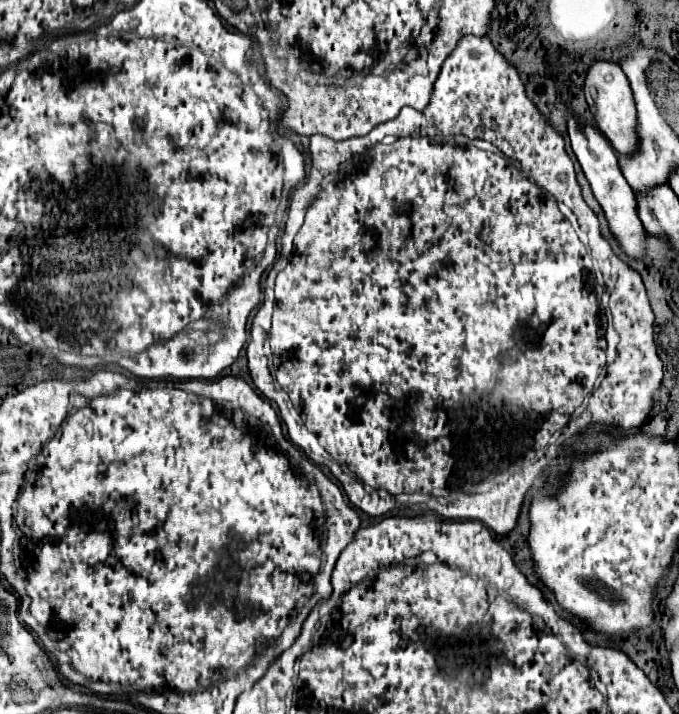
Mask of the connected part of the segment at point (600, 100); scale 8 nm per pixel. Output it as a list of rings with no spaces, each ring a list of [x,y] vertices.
[[[596,62],[590,66],[586,84],[584,84],[586,102],[590,106],[590,112],[594,114],[596,126],[602,130],[602,134],[610,140],[616,152],[634,152],[634,144],[638,144],[638,138],[634,136],[634,96],[630,92],[630,82],[626,80],[626,74],[618,64],[612,62]]]

